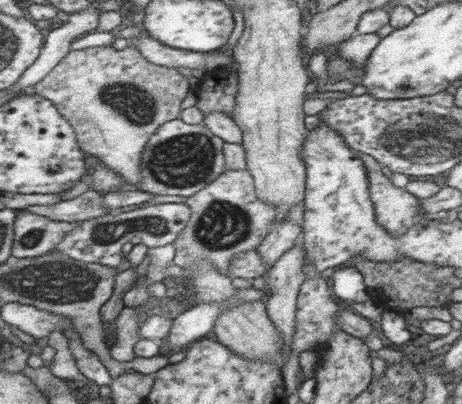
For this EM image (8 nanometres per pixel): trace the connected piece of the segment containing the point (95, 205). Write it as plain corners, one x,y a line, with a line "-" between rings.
88,190
70,200
27,206
20,212
32,212
57,222
80,222
106,215
111,210
104,207
104,198
100,193

